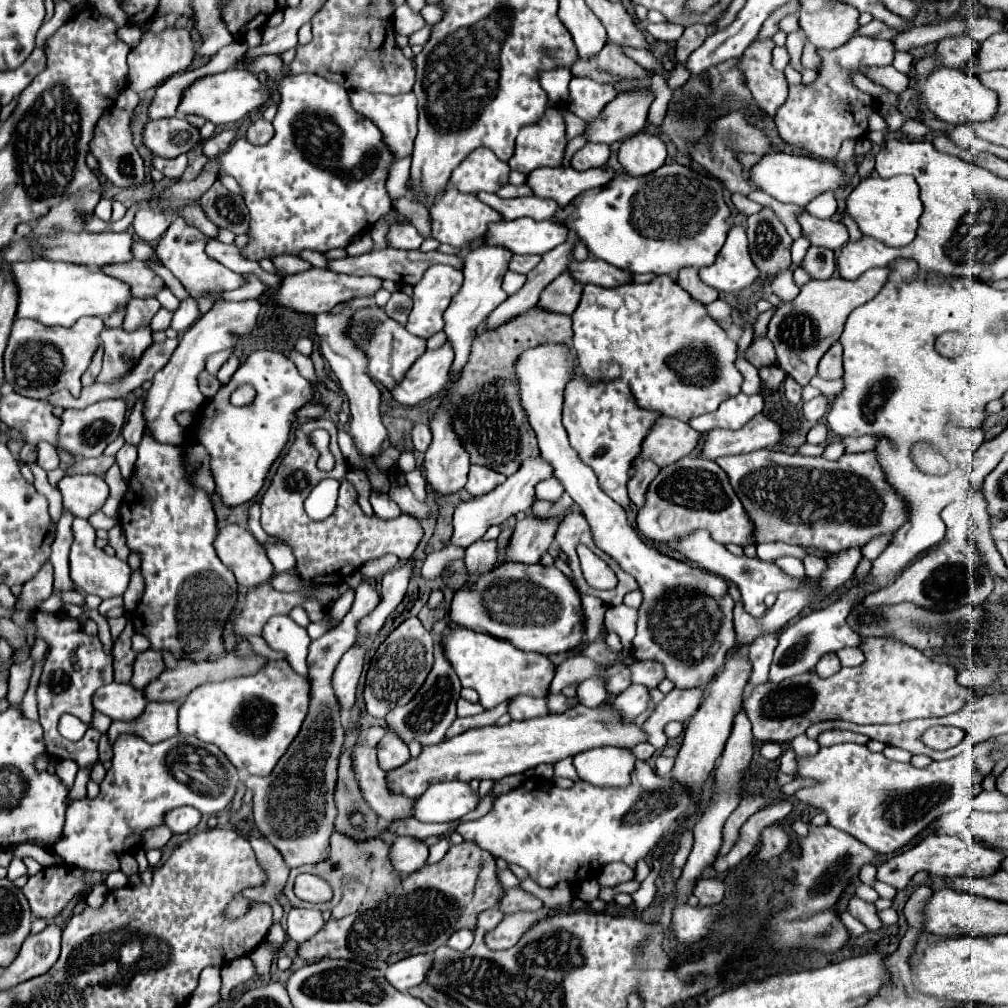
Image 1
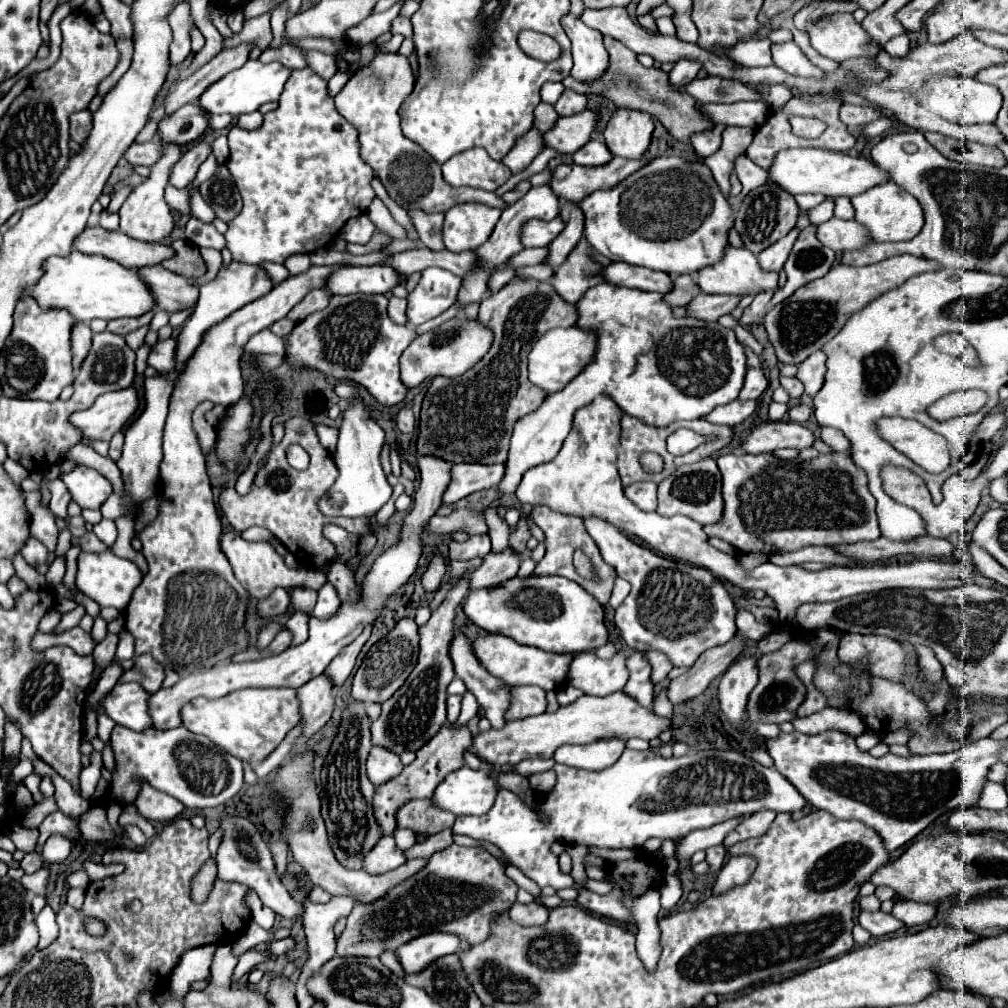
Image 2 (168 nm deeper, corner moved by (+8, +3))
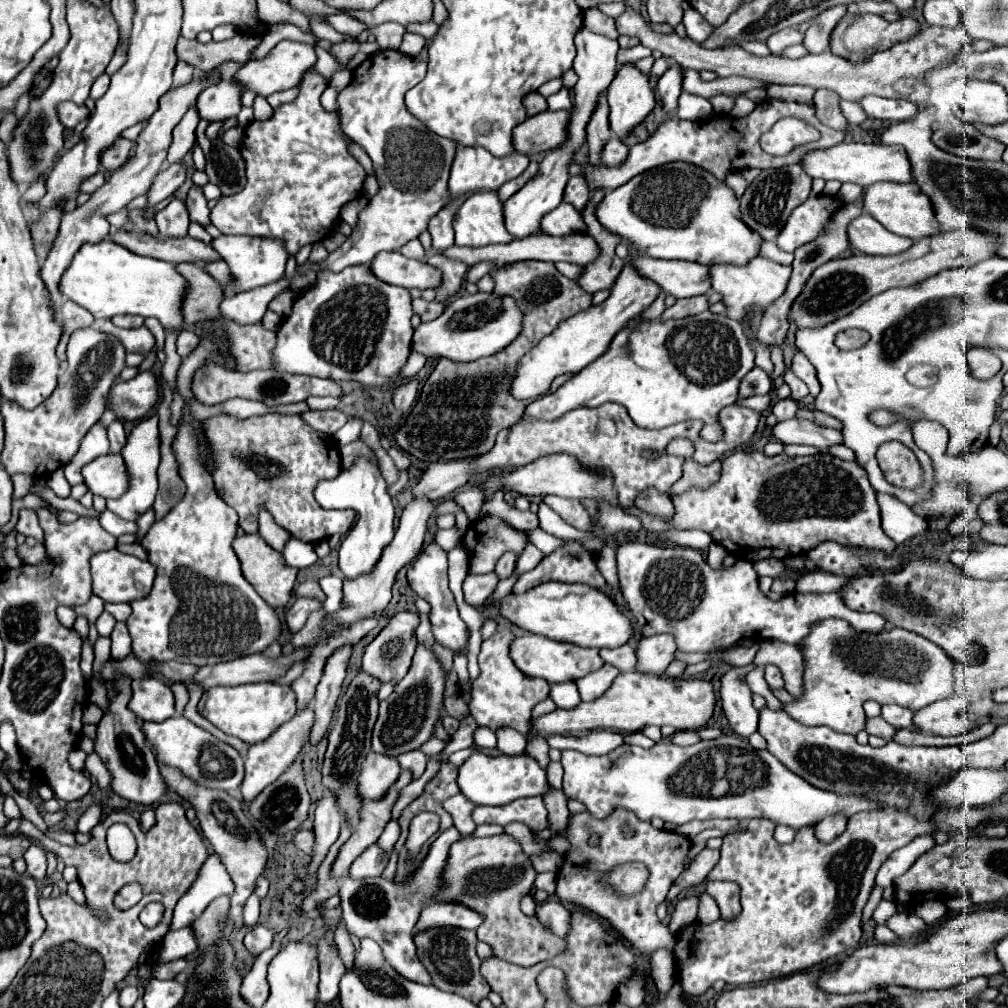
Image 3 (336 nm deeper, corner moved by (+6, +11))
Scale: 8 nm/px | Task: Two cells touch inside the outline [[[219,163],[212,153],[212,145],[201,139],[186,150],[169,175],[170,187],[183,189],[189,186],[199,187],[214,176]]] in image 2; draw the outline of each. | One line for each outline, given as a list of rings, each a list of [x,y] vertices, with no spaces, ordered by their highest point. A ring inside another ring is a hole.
[[[201,139],[195,141],[193,146],[186,150],[176,165],[171,168],[169,175],[170,187],[176,189],[187,188],[196,179],[196,173],[202,162],[206,161],[212,153],[212,145]]]
[[[210,153],[208,158],[206,158],[206,161],[202,162],[202,165],[200,165],[198,172],[196,173],[196,179],[191,182],[190,186],[199,187],[200,184],[203,184],[203,182],[206,182],[206,180],[214,176],[215,172],[218,171],[218,167],[218,161],[215,156],[213,156],[213,153]]]

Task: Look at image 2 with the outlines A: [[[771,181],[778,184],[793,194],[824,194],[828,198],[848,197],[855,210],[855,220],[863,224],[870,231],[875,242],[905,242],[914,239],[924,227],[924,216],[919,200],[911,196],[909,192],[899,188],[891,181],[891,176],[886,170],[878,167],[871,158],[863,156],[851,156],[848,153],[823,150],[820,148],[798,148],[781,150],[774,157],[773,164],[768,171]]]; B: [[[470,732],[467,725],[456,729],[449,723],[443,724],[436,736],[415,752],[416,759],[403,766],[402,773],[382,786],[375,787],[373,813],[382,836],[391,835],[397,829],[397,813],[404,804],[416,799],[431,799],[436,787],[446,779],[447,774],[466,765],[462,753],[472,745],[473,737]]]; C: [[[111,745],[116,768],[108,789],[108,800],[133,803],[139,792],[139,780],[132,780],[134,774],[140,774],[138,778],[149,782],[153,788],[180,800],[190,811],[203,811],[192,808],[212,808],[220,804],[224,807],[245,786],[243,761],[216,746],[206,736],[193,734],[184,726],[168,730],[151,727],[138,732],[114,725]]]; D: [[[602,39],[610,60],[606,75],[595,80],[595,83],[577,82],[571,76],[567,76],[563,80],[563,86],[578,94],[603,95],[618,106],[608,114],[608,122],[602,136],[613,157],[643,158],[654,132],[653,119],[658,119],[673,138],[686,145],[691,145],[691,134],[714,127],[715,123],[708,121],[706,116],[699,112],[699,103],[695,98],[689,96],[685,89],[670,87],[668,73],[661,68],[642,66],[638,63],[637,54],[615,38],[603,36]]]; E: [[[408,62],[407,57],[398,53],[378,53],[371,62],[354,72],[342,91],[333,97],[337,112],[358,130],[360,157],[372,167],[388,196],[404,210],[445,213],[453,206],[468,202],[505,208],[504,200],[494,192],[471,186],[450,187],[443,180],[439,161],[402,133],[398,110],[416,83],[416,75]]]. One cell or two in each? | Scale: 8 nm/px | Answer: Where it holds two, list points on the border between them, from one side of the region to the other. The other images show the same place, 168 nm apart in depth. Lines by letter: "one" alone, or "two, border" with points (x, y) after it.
A: two, border (890, 181), (869, 187), (850, 198)
B: one
C: one
D: two, border (618, 107), (642, 109), (653, 118)
E: one

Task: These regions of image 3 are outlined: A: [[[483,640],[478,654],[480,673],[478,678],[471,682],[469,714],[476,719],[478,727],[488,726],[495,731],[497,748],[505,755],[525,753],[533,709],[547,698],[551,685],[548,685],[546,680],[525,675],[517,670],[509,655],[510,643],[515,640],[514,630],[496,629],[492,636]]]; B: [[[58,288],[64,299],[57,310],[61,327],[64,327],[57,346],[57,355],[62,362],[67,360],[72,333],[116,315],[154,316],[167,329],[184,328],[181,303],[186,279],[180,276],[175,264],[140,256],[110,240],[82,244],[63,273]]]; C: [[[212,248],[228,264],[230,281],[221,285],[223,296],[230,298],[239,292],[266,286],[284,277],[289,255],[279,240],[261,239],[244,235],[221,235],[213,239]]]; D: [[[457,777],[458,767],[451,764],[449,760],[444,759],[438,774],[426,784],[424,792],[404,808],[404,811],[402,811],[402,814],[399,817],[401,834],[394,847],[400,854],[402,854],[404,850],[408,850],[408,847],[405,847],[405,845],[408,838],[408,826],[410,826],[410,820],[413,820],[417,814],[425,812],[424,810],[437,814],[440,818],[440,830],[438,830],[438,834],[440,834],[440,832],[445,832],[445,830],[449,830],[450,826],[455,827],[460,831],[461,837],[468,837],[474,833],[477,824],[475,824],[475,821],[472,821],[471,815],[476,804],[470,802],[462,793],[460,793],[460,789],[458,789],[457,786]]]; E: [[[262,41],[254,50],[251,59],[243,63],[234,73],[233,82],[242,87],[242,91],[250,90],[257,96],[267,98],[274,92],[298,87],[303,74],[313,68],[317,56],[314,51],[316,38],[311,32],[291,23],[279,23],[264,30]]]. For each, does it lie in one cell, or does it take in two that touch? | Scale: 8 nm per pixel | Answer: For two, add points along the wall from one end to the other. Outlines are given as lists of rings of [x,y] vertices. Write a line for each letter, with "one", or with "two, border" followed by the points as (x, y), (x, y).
A: two, border (495, 731), (498, 727), (510, 726), (526, 735)
B: two, border (64, 300), (67, 298), (78, 303), (96, 321)
C: one
D: two, border (459, 793), (449, 796), (441, 803), (442, 808), (451, 817), (453, 826)
E: two, border (313, 47), (308, 43), (283, 39), (261, 58), (251, 59)

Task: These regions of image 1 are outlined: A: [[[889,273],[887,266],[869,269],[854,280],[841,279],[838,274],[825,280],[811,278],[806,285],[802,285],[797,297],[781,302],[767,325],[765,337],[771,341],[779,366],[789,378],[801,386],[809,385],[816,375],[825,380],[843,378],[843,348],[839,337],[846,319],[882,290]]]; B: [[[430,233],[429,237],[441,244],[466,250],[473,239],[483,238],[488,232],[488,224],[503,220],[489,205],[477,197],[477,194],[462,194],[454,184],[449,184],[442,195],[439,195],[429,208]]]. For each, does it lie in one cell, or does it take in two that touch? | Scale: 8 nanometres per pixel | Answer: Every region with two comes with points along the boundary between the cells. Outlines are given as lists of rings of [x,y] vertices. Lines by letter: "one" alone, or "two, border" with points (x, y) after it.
A: two, border (838, 340), (823, 353), (818, 361), (817, 374)
B: one

